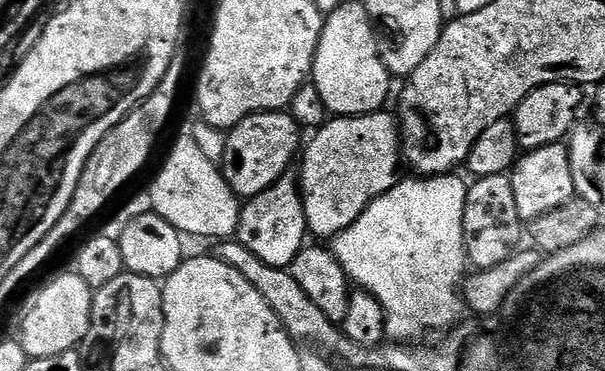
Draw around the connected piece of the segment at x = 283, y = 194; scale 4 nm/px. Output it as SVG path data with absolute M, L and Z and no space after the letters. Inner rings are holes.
M285 176L241 205L234 238L242 244L242 248L254 252L254 256L258 256L262 264L270 264L279 270L288 270L294 256L298 256L298 252L304 249L306 245L304 237L309 237L309 234L297 179Z

